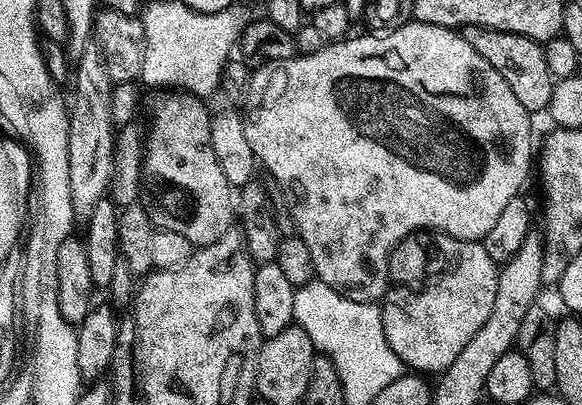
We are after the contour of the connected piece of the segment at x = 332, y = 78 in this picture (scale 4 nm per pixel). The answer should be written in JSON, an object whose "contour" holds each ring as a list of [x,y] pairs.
{"contour":[[[412,20],[396,30],[366,33],[360,38],[348,36],[342,40],[328,41],[312,54],[299,54],[289,60],[256,65],[247,86],[242,115],[249,148],[253,148],[262,169],[264,166],[295,197],[297,237],[305,240],[313,256],[315,278],[349,296],[349,300],[378,303],[389,285],[387,261],[391,259],[391,250],[405,236],[416,232],[438,232],[466,242],[480,241],[500,218],[505,204],[520,197],[522,190],[519,189],[526,184],[527,172],[533,166],[532,115],[523,107],[521,100],[513,96],[509,84],[501,80],[501,72],[497,72],[497,68],[493,68],[481,52],[473,49],[458,29]]]}

